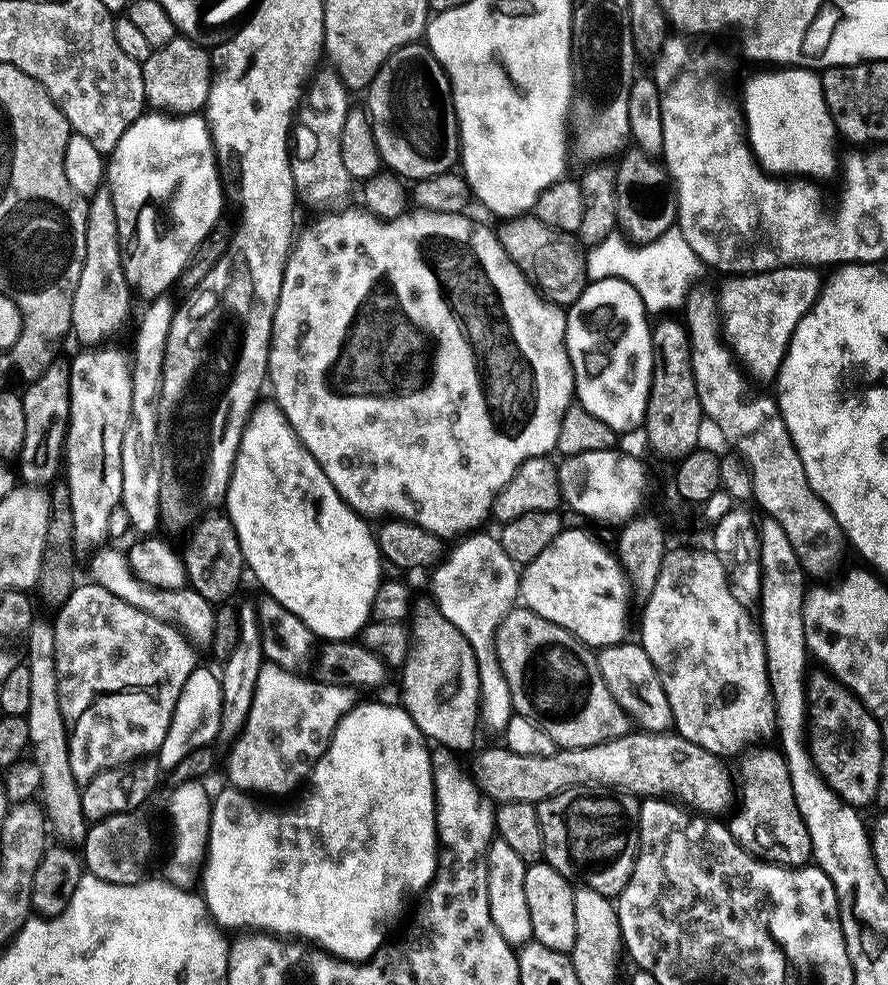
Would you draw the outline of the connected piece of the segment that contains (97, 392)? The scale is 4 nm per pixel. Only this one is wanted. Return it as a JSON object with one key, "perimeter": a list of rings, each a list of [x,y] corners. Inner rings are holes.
{"perimeter":[[[80,350],[73,360],[70,360],[70,367],[68,373],[70,374],[70,414],[68,415],[68,436],[64,439],[64,458],[62,461],[63,467],[67,470],[68,477],[66,483],[68,486],[68,493],[70,494],[70,510],[74,514],[74,538],[76,539],[77,549],[84,550],[84,548],[92,548],[96,550],[101,547],[103,540],[109,539],[108,527],[110,526],[110,514],[114,514],[116,508],[121,507],[122,501],[120,495],[122,494],[122,454],[126,447],[126,433],[130,428],[130,421],[133,419],[132,415],[132,375],[130,373],[129,363],[124,362],[123,358],[116,352],[100,352],[104,350]]]}

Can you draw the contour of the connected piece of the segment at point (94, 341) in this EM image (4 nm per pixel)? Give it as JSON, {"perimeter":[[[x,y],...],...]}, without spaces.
{"perimeter":[[[101,190],[91,197],[86,226],[86,258],[82,274],[78,277],[78,290],[74,290],[71,335],[76,335],[80,346],[100,346],[128,320],[130,289],[124,280],[124,267],[120,257],[120,239],[114,214],[112,193]]]}

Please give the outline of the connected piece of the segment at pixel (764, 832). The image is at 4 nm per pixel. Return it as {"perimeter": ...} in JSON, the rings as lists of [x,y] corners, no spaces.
{"perimeter":[[[775,747],[763,748],[749,751],[743,757],[745,760],[741,762],[740,770],[744,782],[744,805],[736,818],[727,823],[728,829],[732,831],[733,838],[757,860],[782,864],[785,868],[803,868],[812,860],[812,843],[806,822],[796,805],[788,762],[783,751]]]}

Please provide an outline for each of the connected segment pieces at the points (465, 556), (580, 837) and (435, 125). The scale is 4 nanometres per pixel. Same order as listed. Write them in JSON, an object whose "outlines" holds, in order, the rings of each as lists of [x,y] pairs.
{"outlines":[[[[480,530],[475,534],[465,535],[461,540],[464,541],[435,565],[431,573],[431,595],[440,612],[469,640],[474,655],[480,652],[478,660],[488,660],[488,632],[495,636],[496,627],[517,603],[520,595],[520,572],[506,550],[502,550],[495,535],[487,536],[484,530]]],[[[592,786],[567,788],[546,798],[536,805],[538,822],[542,826],[544,860],[567,880],[579,882],[583,887],[592,888],[609,898],[619,897],[632,877],[636,851],[640,848],[640,805],[641,801],[630,792],[597,790]]],[[[413,42],[390,54],[378,75],[368,85],[366,95],[366,111],[372,118],[374,142],[378,142],[383,163],[393,173],[408,182],[425,180],[449,171],[455,165],[452,163],[461,159],[461,128],[456,122],[456,108],[452,104],[452,85],[449,84],[444,68],[438,58],[434,58],[427,43]]]]}

